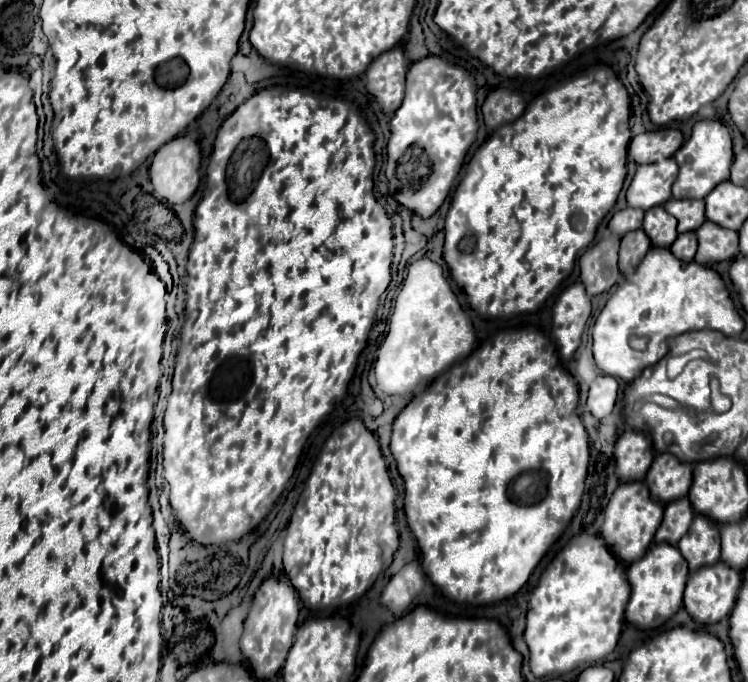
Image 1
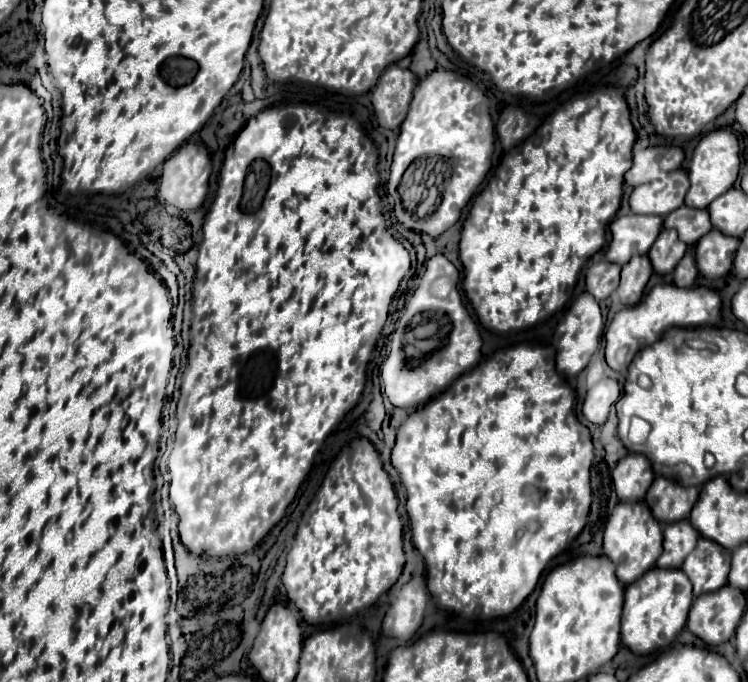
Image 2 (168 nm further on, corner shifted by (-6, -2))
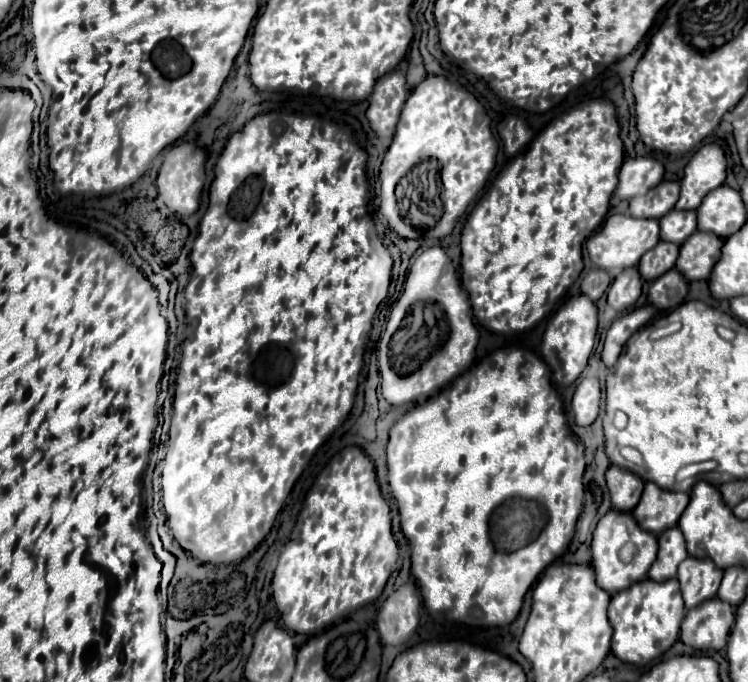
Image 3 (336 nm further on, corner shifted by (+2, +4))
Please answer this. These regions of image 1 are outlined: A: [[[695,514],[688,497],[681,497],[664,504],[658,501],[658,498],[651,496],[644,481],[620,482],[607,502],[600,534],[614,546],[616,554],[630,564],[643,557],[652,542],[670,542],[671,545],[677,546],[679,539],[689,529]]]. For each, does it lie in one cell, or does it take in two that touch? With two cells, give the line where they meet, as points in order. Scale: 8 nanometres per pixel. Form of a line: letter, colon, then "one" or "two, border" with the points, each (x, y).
A: two, border (664, 504), (663, 513), (654, 534), (654, 541)

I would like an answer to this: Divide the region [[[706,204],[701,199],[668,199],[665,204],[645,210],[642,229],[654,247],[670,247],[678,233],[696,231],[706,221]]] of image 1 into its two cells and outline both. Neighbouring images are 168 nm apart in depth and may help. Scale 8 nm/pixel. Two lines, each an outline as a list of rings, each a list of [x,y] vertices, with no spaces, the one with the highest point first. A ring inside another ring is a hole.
[[[668,199],[664,204],[667,213],[675,217],[677,232],[696,231],[706,221],[706,204],[701,199]]]
[[[664,204],[645,210],[642,229],[651,239],[654,247],[670,247],[677,238],[677,224],[675,217],[667,213]]]

